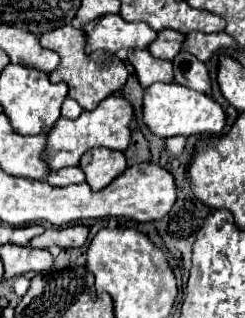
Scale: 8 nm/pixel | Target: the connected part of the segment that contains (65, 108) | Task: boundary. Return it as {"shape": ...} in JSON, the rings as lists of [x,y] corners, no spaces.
{"shape":[[[66,99],[62,105],[62,117],[66,119],[76,119],[82,113],[82,107],[74,99]]]}

